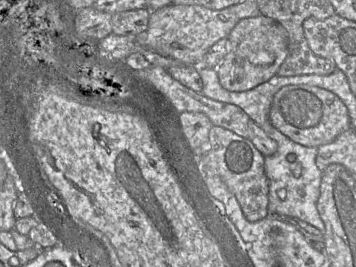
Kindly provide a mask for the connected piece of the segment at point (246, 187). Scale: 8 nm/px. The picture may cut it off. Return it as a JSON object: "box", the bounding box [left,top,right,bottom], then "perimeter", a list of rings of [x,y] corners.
{"box":[202,125,269,222],"perimeter":[[[213,125],[209,131],[209,151],[202,159],[207,169],[218,175],[234,194],[249,222],[257,222],[268,215],[269,181],[264,169],[265,157],[249,139]]]}

